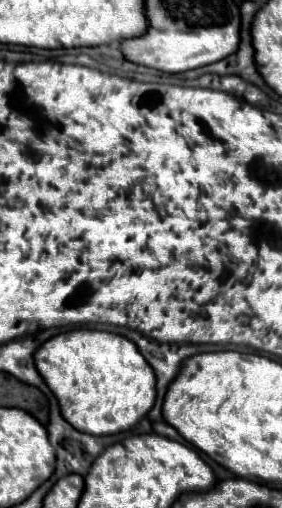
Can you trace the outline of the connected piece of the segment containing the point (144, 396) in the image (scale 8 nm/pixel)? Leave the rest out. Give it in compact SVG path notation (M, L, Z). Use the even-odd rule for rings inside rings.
M84 328L62 332L38 346L38 350L34 352L34 366L48 384L48 388L58 398L62 416L70 424L74 424L78 432L100 436L100 434L116 434L130 430L154 406L154 398L156 398L154 372L150 372L150 366L146 364L146 360L142 360L142 354L138 352L136 344L124 336L104 330L84 330Z

